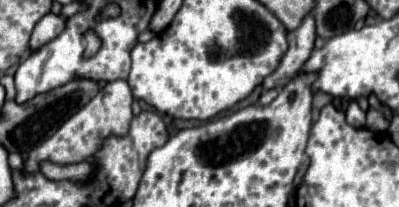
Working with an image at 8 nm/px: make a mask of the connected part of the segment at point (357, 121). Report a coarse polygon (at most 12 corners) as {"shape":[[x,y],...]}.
{"shape":[[350,103],[346,119],[352,127],[366,127],[366,113]]}

